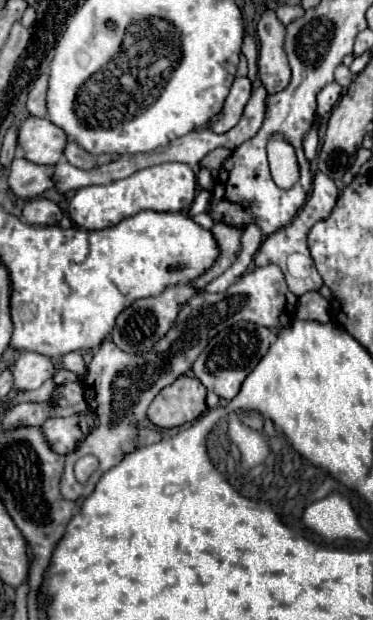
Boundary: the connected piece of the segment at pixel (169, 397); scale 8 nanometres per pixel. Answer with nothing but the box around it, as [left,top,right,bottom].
[147,375,205,429]

